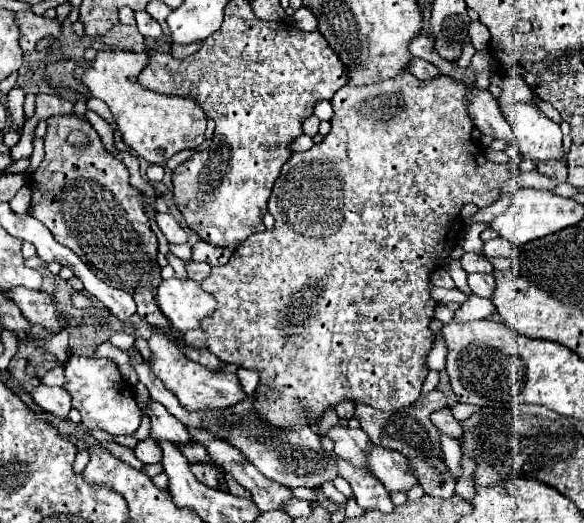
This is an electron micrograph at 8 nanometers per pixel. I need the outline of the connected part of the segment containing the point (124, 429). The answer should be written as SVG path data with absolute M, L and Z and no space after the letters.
M72 355L66 361L64 373L68 379L66 391L72 395L72 407L80 411L86 427L102 429L110 435L132 435L140 427L142 411L112 359L88 359Z

